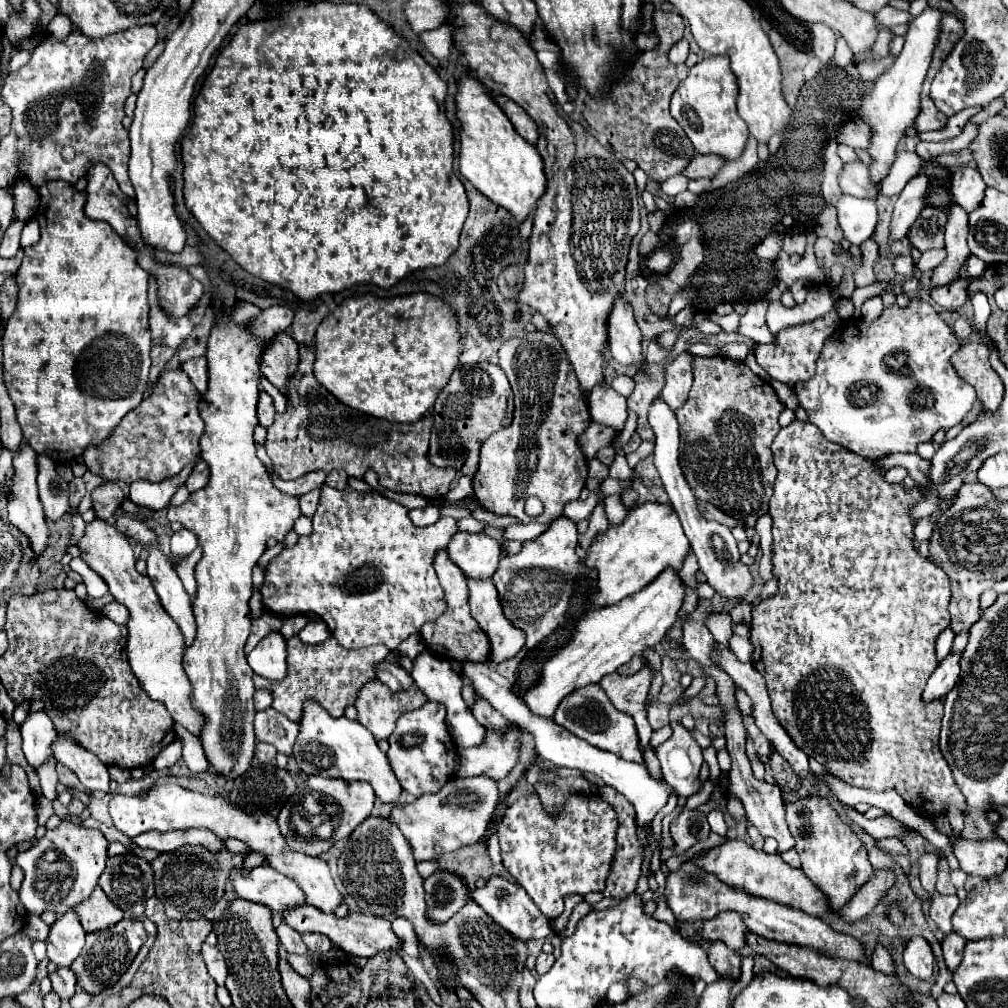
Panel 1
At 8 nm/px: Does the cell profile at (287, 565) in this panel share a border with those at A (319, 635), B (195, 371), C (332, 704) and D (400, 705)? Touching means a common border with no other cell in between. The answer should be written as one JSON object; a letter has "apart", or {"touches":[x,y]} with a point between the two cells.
{"A":{"touches":[326,625]},"B":"apart","C":{"touches":[358,648]},"D":"apart"}

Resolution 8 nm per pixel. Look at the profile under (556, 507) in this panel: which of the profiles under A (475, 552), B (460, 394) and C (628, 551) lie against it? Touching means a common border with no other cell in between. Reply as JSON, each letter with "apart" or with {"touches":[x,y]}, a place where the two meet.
{"A":"apart","B":{"touches":[502,427]},"C":"apart"}

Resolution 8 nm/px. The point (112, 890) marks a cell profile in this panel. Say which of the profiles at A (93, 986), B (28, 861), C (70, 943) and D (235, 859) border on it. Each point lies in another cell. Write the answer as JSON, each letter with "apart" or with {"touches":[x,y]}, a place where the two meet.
{"A":{"touches":[133,917]},"B":{"touches":[102,871]},"C":"apart","D":{"touches":[153,878]}}

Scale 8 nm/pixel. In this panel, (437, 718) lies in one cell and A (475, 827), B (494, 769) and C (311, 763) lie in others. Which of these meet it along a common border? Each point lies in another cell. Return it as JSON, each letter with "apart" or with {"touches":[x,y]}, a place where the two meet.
{"A":{"touches":[438,791]},"B":{"touches":[454,763]},"C":{"touches":[394,772]}}

